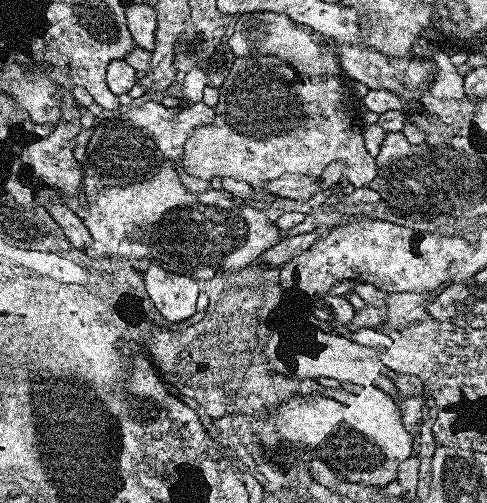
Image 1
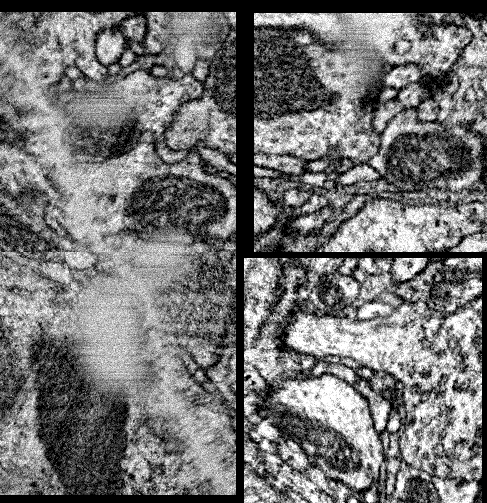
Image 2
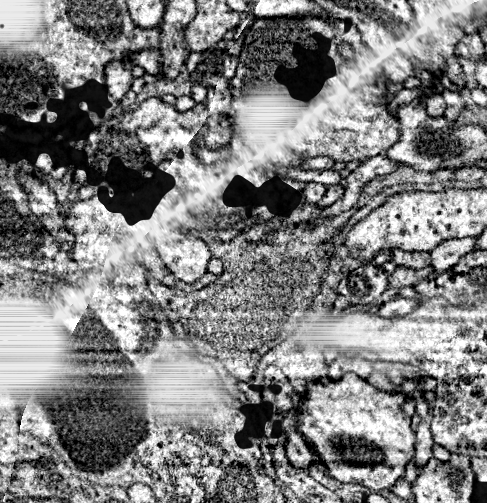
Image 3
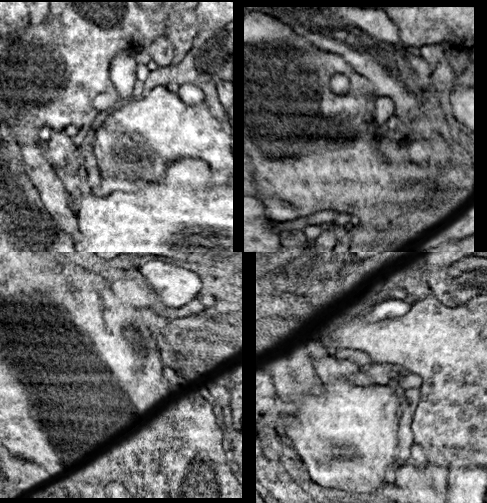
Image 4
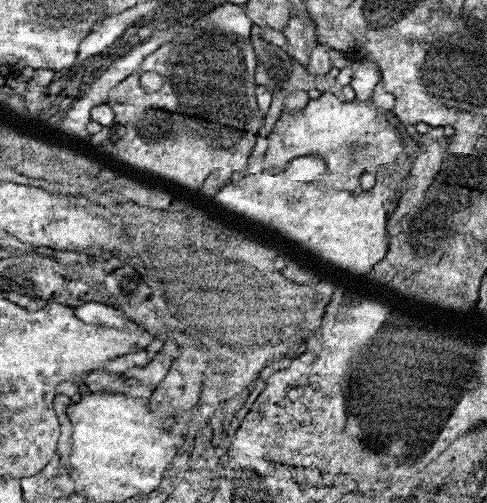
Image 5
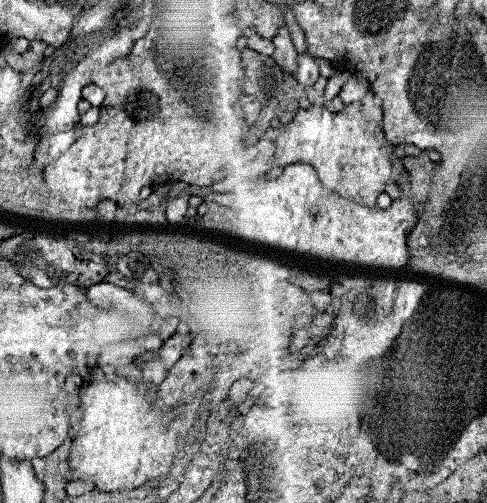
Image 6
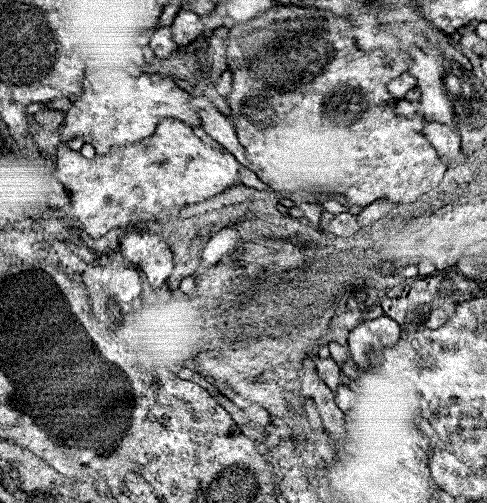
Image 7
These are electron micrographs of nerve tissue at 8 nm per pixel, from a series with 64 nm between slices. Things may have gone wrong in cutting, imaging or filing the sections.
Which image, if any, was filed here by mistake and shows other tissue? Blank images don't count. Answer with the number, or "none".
none

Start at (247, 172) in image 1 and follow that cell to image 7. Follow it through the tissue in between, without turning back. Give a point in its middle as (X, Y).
(305, 119)

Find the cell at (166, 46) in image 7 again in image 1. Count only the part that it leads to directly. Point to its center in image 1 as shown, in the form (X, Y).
(139, 58)

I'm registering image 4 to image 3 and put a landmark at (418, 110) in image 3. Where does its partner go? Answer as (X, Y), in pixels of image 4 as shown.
(403, 153)

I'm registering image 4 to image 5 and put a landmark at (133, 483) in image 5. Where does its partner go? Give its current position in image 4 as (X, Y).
(337, 475)

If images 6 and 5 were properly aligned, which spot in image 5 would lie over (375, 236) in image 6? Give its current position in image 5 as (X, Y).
(355, 222)

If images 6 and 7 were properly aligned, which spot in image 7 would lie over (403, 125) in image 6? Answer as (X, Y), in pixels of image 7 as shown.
(63, 82)

